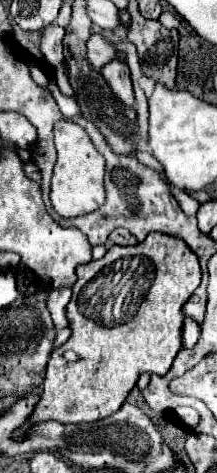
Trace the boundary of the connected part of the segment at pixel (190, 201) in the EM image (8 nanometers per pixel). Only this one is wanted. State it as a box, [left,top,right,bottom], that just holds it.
[173,190,199,216]

